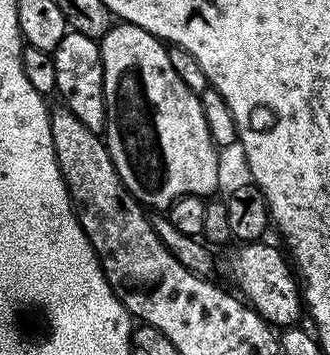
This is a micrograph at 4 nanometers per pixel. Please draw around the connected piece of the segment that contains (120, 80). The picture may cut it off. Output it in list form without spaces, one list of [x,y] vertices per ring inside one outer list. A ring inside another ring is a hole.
[[[124,21],[114,22],[99,40],[103,57],[105,86],[105,129],[103,138],[111,161],[123,185],[146,209],[168,209],[179,197],[209,197],[218,190],[216,161],[218,146],[207,129],[198,92],[187,89],[171,65],[166,44],[147,29],[139,29]]]

